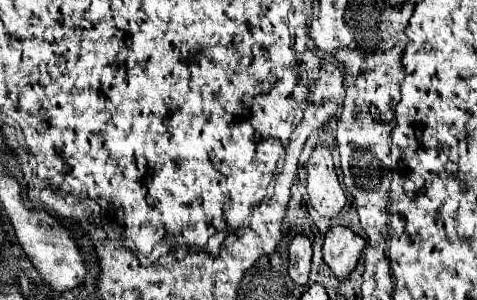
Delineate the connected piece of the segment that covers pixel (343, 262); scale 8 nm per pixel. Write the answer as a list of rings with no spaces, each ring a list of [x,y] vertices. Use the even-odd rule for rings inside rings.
[[[336,223],[324,235],[324,261],[338,279],[344,279],[354,271],[364,245],[366,241],[360,235],[356,235],[350,227]]]

